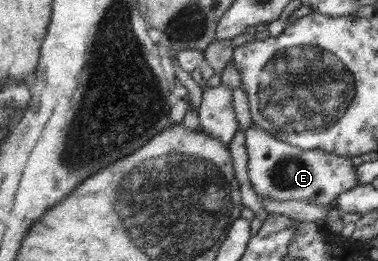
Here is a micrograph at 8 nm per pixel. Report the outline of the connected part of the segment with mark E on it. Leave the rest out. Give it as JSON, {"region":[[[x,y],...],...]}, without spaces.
{"region":[[[253,121],[244,130],[243,142],[247,154],[247,176],[258,199],[299,200],[325,206],[359,183],[349,157],[321,149],[297,148],[262,131]]]}

